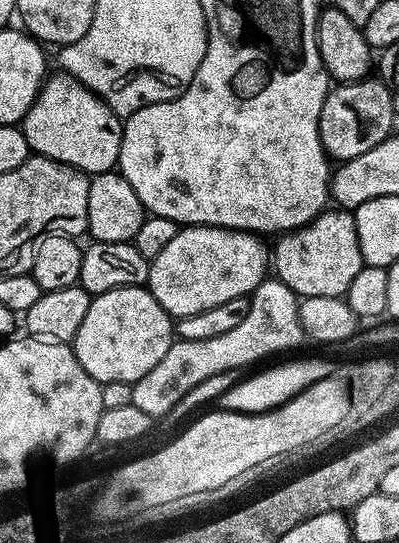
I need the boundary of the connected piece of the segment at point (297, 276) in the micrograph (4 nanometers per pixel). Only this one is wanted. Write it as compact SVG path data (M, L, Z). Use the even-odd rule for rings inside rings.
M334 207L323 211L310 224L289 235L279 236L277 241L278 246L272 249L273 272L275 269L277 280L297 293L299 298L342 297L364 268L354 214L345 209Z

